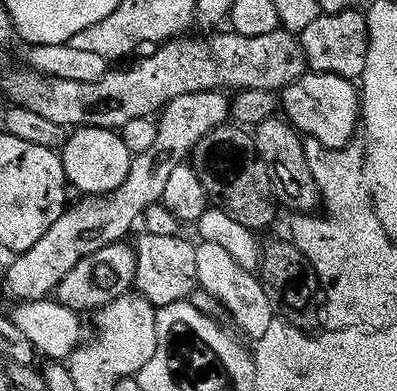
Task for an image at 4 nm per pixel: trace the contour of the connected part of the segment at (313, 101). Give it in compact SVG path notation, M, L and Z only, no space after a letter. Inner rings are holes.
M308 71L300 81L282 90L281 113L304 138L320 140L329 150L346 149L361 129L361 93L343 77Z

